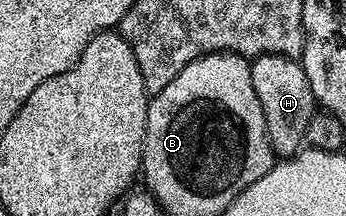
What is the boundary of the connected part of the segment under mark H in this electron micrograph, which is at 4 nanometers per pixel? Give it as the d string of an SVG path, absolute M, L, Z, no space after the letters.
M256 55L250 64L253 89L265 113L272 151L279 157L298 155L305 143L305 129L309 129L309 121L317 110L313 89L309 89L309 77L305 77L302 62L284 55Z

